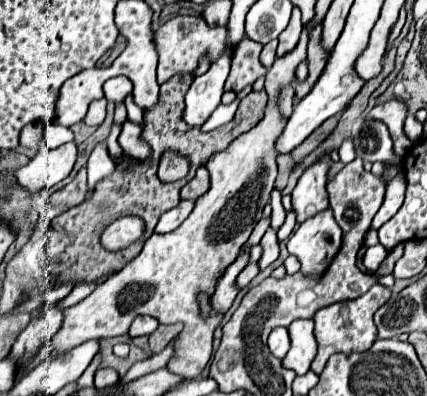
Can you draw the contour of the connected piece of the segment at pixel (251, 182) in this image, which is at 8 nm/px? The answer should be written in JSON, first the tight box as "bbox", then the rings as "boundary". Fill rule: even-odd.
{"bbox":[51,29,307,379],"boundary":[[[303,29],[303,33],[301,33],[301,41],[299,41],[299,45],[291,51],[291,53],[287,53],[285,57],[281,57],[281,59],[277,59],[275,63],[273,63],[273,67],[267,71],[267,75],[265,75],[265,91],[269,93],[269,103],[267,103],[267,109],[265,109],[265,117],[263,117],[263,121],[259,123],[259,125],[255,125],[249,133],[245,133],[245,135],[241,135],[241,137],[237,137],[237,141],[233,141],[231,145],[229,145],[229,149],[225,149],[223,153],[219,153],[217,157],[213,157],[213,159],[209,159],[209,165],[207,165],[207,169],[209,169],[209,175],[211,175],[211,187],[209,187],[209,191],[205,193],[205,195],[201,195],[197,201],[195,201],[195,209],[191,211],[191,215],[183,221],[183,225],[181,227],[177,227],[175,231],[171,231],[171,233],[165,233],[165,235],[157,235],[157,233],[153,233],[147,241],[145,241],[145,247],[143,247],[143,251],[133,259],[133,261],[129,261],[119,273],[115,273],[113,277],[109,277],[105,283],[101,283],[97,289],[95,289],[95,293],[91,293],[85,301],[81,301],[79,305],[75,305],[75,307],[69,307],[69,309],[65,309],[65,313],[69,313],[69,317],[65,317],[65,325],[55,333],[55,337],[53,337],[53,341],[51,341],[51,351],[53,349],[57,349],[57,351],[69,351],[69,349],[73,349],[73,347],[77,347],[77,345],[81,345],[81,343],[85,343],[85,341],[89,341],[89,339],[103,339],[103,337],[117,337],[117,335],[125,335],[127,331],[129,331],[129,321],[133,321],[133,317],[137,317],[137,315],[149,315],[149,317],[155,317],[159,323],[163,323],[163,325],[169,325],[169,323],[183,323],[185,327],[183,327],[183,331],[177,335],[177,343],[175,343],[175,347],[173,347],[173,357],[169,359],[169,363],[167,363],[167,369],[171,371],[171,373],[179,373],[179,375],[183,375],[183,377],[187,377],[187,379],[197,379],[201,373],[203,373],[203,369],[205,369],[205,365],[209,363],[209,359],[211,359],[211,341],[213,341],[213,331],[215,331],[215,327],[221,323],[221,319],[223,319],[223,313],[217,313],[215,309],[213,309],[213,305],[211,305],[211,297],[213,297],[213,293],[215,293],[215,287],[217,287],[217,279],[225,273],[225,269],[237,259],[237,253],[239,253],[239,249],[245,245],[245,241],[249,239],[249,235],[251,235],[251,231],[253,231],[253,227],[257,225],[257,221],[261,219],[261,213],[263,213],[263,207],[265,207],[265,203],[269,201],[269,195],[271,195],[271,191],[273,191],[273,183],[275,183],[275,177],[277,177],[277,163],[275,163],[275,149],[273,149],[273,139],[277,139],[279,135],[281,135],[281,129],[285,127],[285,119],[281,119],[281,115],[279,115],[279,109],[277,109],[277,95],[279,95],[279,89],[283,87],[283,85],[291,85],[291,79],[293,79],[293,75],[295,75],[295,69],[297,69],[297,65],[299,65],[299,61],[303,61],[307,57],[307,29]],[[201,293],[205,293],[207,297],[209,297],[209,305],[211,305],[211,311],[209,311],[209,315],[207,317],[203,317],[203,313],[201,313],[201,305],[199,305],[199,295]]]}

